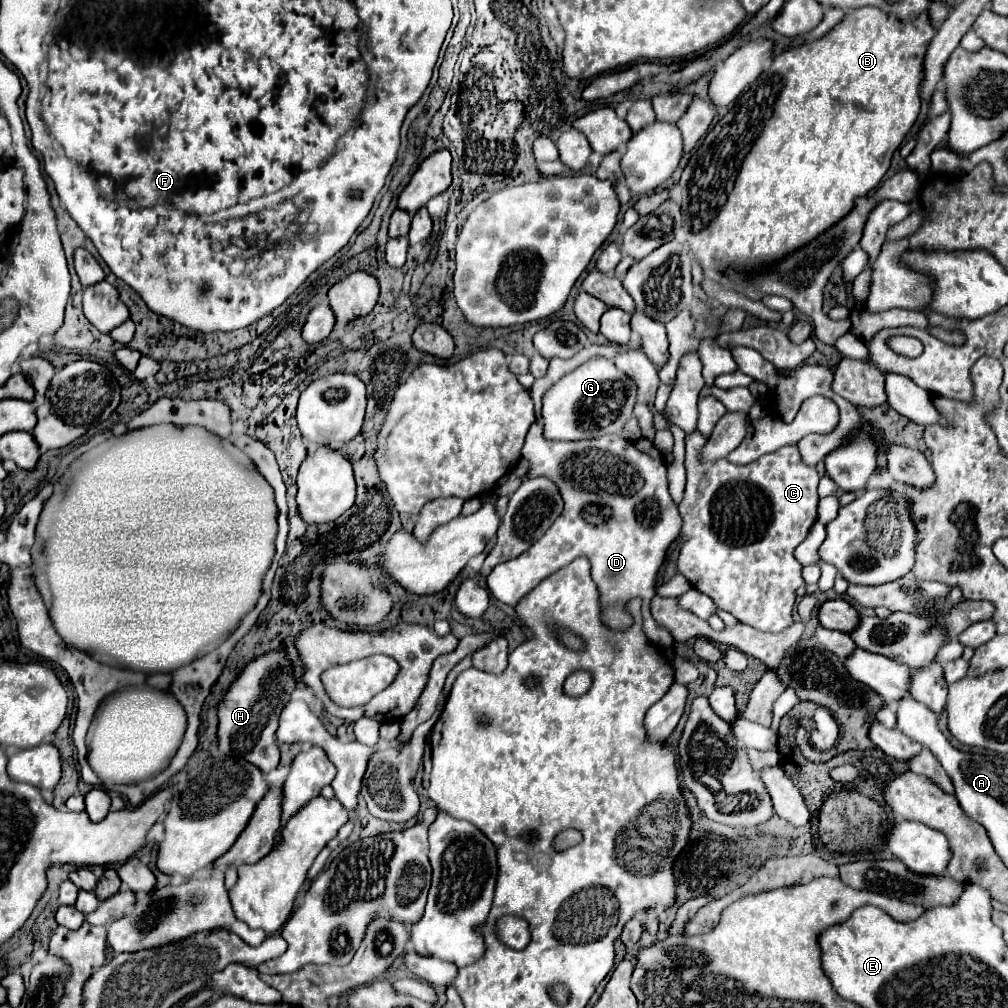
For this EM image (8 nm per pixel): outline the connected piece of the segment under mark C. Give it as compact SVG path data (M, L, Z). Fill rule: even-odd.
M700 430L686 434L686 460L684 460L684 466L686 466L686 472L688 472L688 482L686 482L684 500L678 506L680 516L684 520L684 524L682 524L682 548L680 548L680 556L678 556L678 572L684 574L686 580L696 590L710 596L718 608L724 608L726 612L730 612L740 622L744 622L744 624L748 624L748 626L752 626L756 630L764 630L764 632L782 632L786 626L792 624L792 608L794 608L794 602L796 602L796 588L804 586L802 564L796 560L794 550L798 548L798 544L802 544L806 540L812 524L816 522L816 508L818 508L818 492L816 492L816 488L818 488L818 480L820 480L818 472L816 472L816 468L810 468L810 466L806 466L802 462L800 452L798 452L796 446L784 446L784 448L780 448L780 450L776 450L772 454L764 454L756 462L750 462L750 464L744 464L744 466L732 464L728 460L718 460L714 466L710 466L710 468L706 468L702 472L702 464L698 462L698 454L700 454L704 442L706 442L706 438L702 436Z

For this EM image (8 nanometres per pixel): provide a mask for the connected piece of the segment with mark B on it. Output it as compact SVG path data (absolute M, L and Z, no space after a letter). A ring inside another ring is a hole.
M866 6L866 8L858 8L850 12L840 24L836 24L820 40L790 48L772 60L770 68L764 70L762 76L746 92L742 92L736 98L734 106L726 112L726 116L718 120L718 124L706 134L706 138L702 140L702 146L696 150L696 154L690 158L688 166L684 168L680 184L678 184L680 204L682 204L682 214L684 214L684 228L688 234L686 238L706 274L720 274L722 268L728 264L732 264L736 270L750 272L756 266L772 264L780 260L782 256L786 256L794 248L800 248L802 244L806 244L808 240L816 238L820 232L830 228L834 222L838 222L842 216L846 216L854 206L854 198L866 196L870 190L874 190L880 184L880 180L890 168L894 150L900 146L900 142L904 140L904 136L908 134L908 130L918 118L920 84L924 76L924 52L920 50L928 48L932 36L936 36L936 28L932 26L928 10L908 22L902 22L898 16L892 16L874 6ZM912 46L916 46L918 52L912 54L910 52Z

